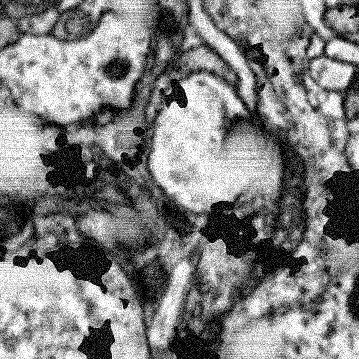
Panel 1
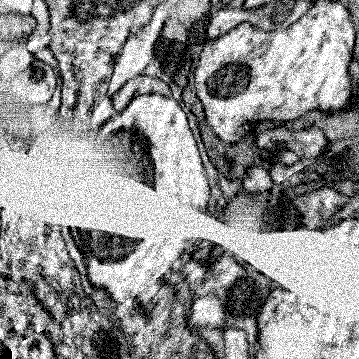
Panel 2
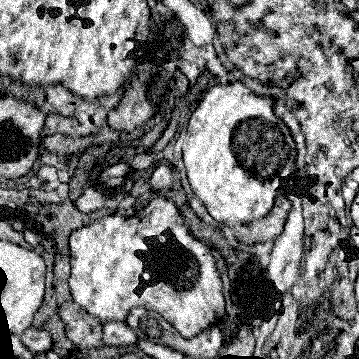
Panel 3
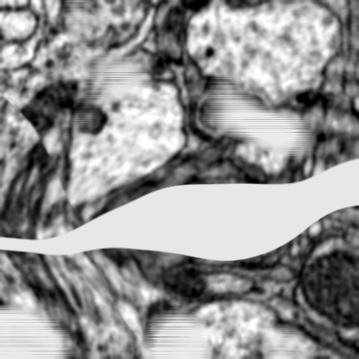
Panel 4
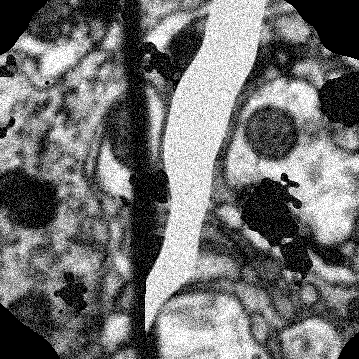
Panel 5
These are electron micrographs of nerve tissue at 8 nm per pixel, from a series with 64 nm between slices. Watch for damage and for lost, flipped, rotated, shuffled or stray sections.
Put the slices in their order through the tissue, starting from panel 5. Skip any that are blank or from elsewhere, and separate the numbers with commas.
5, 2, 3, 1, 4

